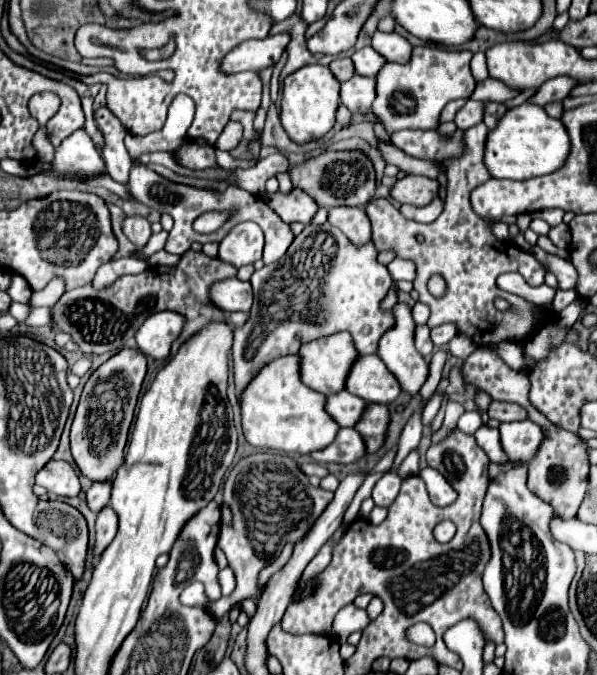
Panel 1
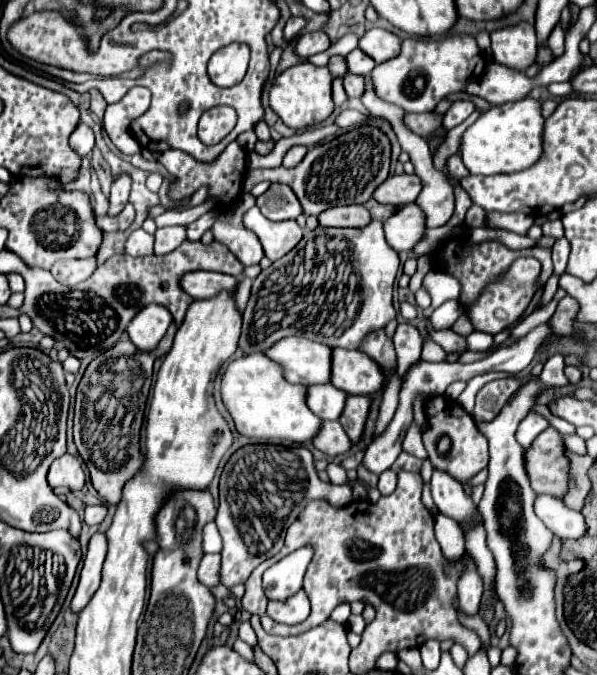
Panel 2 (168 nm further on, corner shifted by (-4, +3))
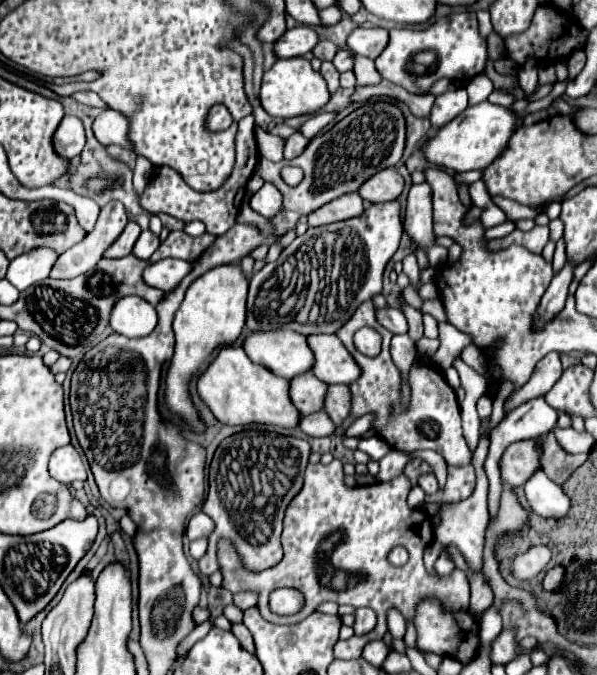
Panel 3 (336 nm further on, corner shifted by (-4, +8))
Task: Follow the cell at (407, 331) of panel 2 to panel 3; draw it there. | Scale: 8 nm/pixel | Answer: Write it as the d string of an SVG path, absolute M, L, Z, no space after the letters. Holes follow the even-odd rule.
M377 309L377 315L379 315L379 323L389 329L393 335L403 335L409 331L409 325L407 325L407 319L405 315L399 311L399 309Z

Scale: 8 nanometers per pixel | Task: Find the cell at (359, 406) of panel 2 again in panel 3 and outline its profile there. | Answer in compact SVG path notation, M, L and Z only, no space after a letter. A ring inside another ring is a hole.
M329 385L325 411L335 425L341 425L349 417L349 413L351 413L351 391L347 385Z

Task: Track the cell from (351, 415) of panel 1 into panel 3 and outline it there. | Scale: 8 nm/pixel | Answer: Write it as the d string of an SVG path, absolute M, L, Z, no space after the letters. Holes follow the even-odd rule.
M299 375L299 379L291 379L291 401L303 415L323 411L325 395L327 383L319 381L315 375Z

